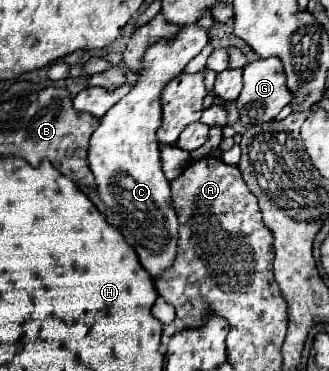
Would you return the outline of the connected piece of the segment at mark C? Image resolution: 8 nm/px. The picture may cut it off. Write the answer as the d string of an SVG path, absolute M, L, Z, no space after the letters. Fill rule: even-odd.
M185 25L169 39L159 39L149 45L137 71L137 81L131 91L115 103L103 117L89 145L89 167L95 175L101 201L117 217L117 229L135 249L141 265L151 277L161 275L177 251L177 217L171 205L169 181L161 171L159 141L155 137L161 125L161 91L185 65L203 49L207 33L197 25ZM163 217L163 221L161 221Z

